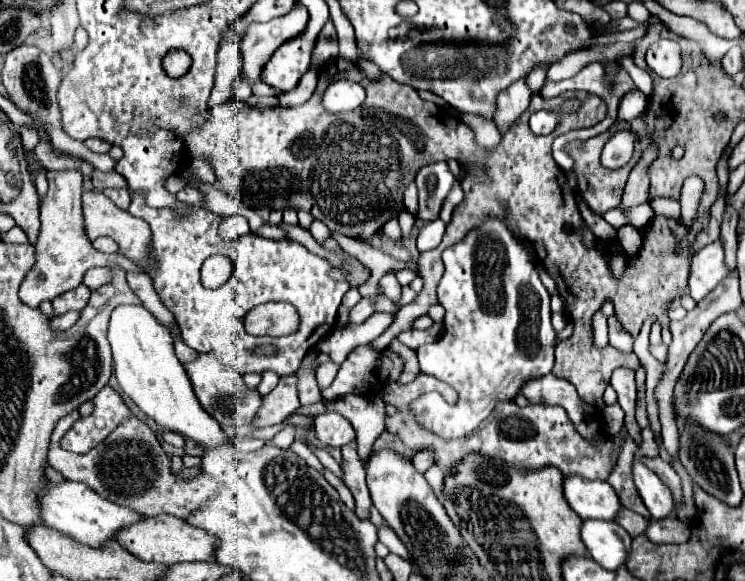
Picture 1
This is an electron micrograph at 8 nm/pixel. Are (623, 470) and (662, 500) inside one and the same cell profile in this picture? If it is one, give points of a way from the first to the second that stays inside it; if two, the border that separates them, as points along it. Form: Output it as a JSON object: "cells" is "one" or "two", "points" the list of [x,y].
{"cells":"two","points":[[632,465],[634,487],[637,487],[638,495],[641,495],[642,503],[645,503],[645,506],[647,507],[647,510],[650,514],[650,519]]}

